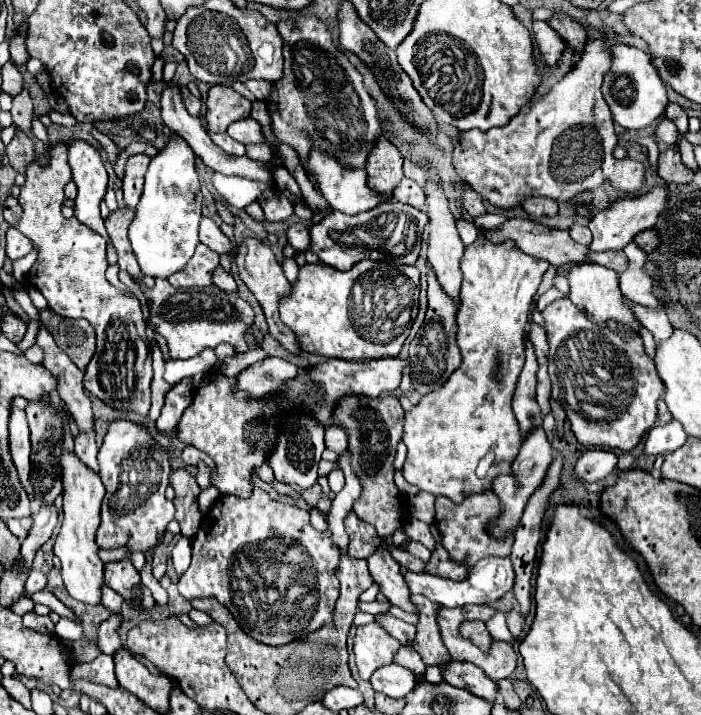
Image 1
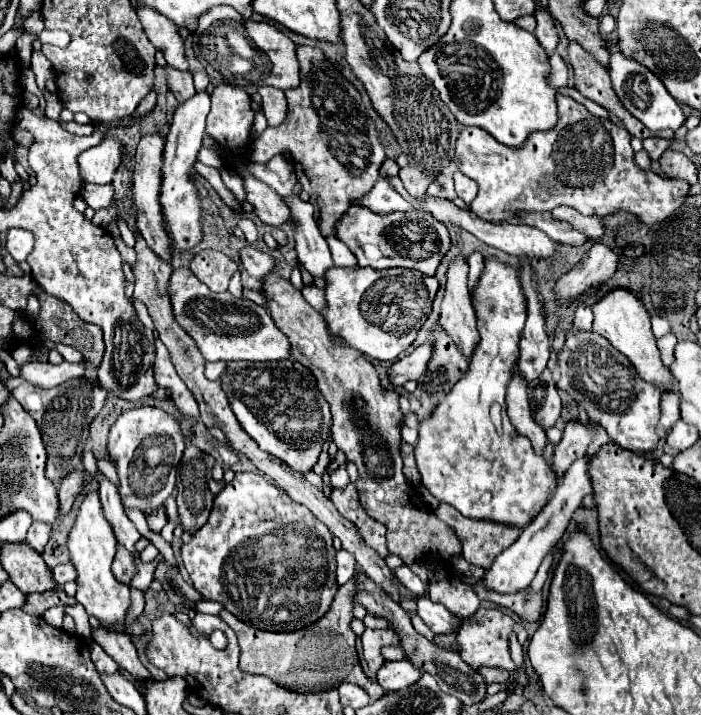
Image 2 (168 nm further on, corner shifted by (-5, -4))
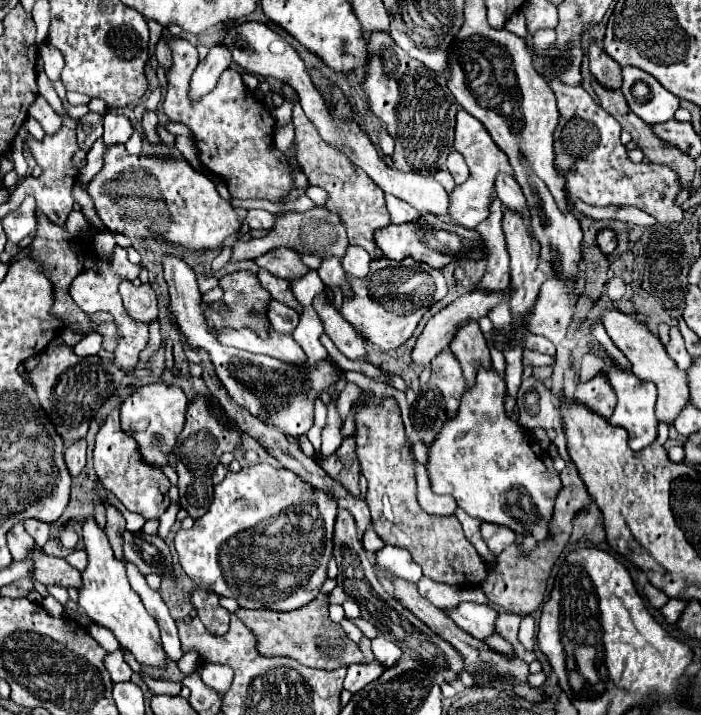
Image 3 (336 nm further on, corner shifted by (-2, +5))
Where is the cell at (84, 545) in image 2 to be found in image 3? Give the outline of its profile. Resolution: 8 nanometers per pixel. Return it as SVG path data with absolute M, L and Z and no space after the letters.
M89 519L83 525L83 539L85 539L85 551L89 555L89 565L83 571L83 587L79 589L81 611L85 611L93 619L93 623L107 627L117 637L121 647L131 651L141 665L165 669L167 653L161 645L159 627L155 619L145 611L139 595L131 591L127 573L125 573L125 563L115 559L105 531L99 529L93 519Z

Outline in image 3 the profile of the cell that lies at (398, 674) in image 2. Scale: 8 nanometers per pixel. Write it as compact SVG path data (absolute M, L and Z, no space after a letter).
M383 635L373 639L373 653L375 653L375 659L379 663L383 663L385 667L391 667L391 663L395 663L395 659L399 659L399 655L403 655L399 651L399 647L395 643L391 643L389 639L385 639Z

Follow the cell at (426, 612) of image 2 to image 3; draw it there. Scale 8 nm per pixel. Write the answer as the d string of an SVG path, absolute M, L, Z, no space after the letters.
M461 603L457 609L447 613L463 631L471 633L475 639L483 641L491 635L495 635L495 621L497 611L489 605L477 605L477 603Z

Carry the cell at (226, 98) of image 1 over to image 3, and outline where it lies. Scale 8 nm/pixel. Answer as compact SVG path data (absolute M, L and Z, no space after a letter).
M169 39L173 64L167 69L169 87L163 99L163 113L169 117L169 121L183 123L193 133L193 143L197 147L201 165L221 177L235 199L281 201L293 189L291 173L295 169L301 171L295 159L295 143L291 143L289 153L283 153L273 145L275 117L265 107L265 103L243 85L241 73L233 67L221 73L211 93L191 103L189 83L199 64L197 48L183 39Z

